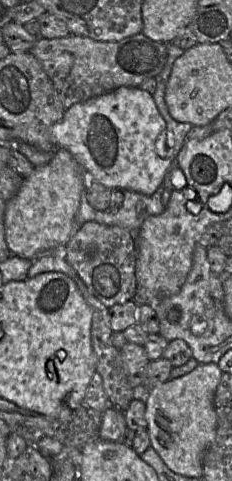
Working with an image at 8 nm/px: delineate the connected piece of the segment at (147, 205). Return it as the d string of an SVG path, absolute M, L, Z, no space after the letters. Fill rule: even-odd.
M163 185L152 195L144 195L132 190L123 190L125 199L122 207L117 213L110 213L109 211L98 211L94 209L88 201L87 192L85 189L81 195L80 206L76 214L76 228L78 228L83 223L89 221L95 221L107 226L119 226L128 229L130 232L135 234L136 242L136 233L145 221L145 219L150 216L160 215L165 210L165 206L161 202L163 190Z

